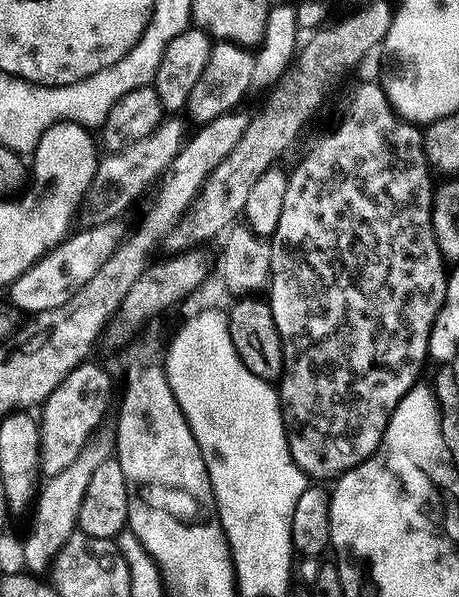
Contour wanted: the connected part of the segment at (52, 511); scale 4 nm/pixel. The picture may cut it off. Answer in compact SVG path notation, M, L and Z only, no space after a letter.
M100 440L91 441L83 448L82 453L66 466L66 470L54 476L47 477L36 496L38 504L34 508L32 528L30 536L24 542L22 558L23 567L33 575L40 576L40 573L47 573L56 559L57 553L62 546L73 535L77 529L77 514L81 509L82 498L85 497L86 488L90 484L91 475L94 474L102 462L109 459L111 443Z

